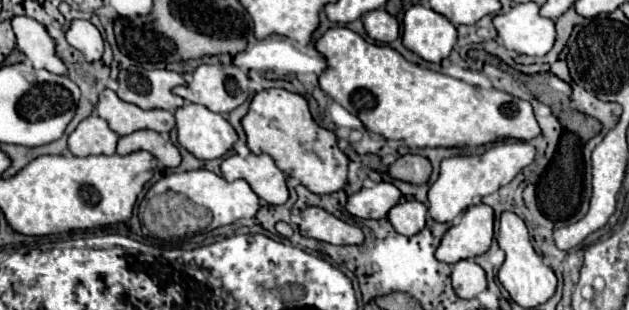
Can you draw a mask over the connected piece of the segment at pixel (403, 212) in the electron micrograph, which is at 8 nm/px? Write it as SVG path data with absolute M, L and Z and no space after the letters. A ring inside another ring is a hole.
M407 200L399 202L397 206L391 208L389 212L389 222L393 228L403 234L403 236L413 236L425 228L425 218L427 218L427 206L417 202L417 200Z

